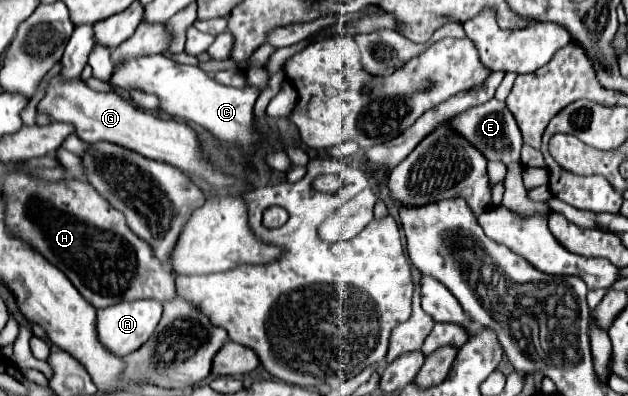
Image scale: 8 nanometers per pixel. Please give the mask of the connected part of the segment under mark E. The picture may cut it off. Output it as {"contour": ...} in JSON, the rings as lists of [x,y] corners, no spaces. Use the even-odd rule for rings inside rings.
{"contour":[[[489,100],[477,108],[465,110],[459,116],[455,116],[451,120],[451,128],[455,128],[459,134],[465,134],[465,138],[473,144],[479,146],[479,150],[483,152],[483,156],[487,160],[499,160],[503,164],[511,164],[511,162],[521,162],[521,148],[523,148],[523,136],[521,130],[517,126],[515,116],[511,114],[511,110],[507,108],[505,102],[499,100]]]}

